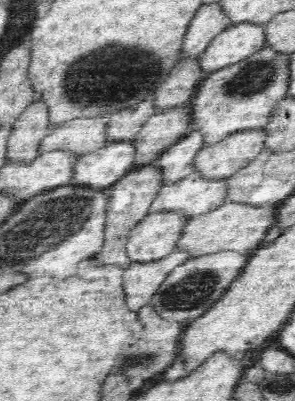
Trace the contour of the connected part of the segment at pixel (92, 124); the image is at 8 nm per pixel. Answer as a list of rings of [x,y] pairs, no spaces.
[[[109,116],[74,118],[52,126],[40,141],[37,156],[50,150],[69,150],[74,154],[86,154],[102,148],[106,143],[106,128]]]

